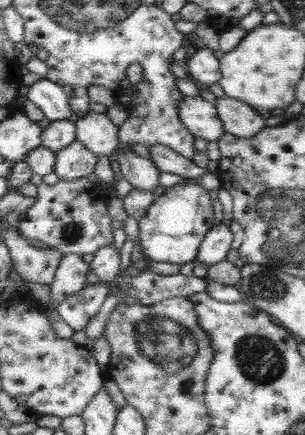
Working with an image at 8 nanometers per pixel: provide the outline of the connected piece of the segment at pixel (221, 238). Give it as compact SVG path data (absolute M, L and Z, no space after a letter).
M224 222L213 225L212 229L205 234L195 261L209 266L226 261L232 242L233 234L230 226Z

